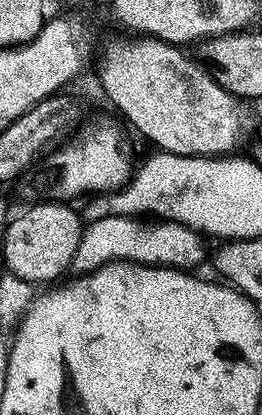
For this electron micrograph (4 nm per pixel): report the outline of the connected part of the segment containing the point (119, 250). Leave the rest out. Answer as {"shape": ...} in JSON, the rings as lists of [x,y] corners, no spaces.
{"shape":[[[110,215],[85,224],[84,234],[78,243],[72,269],[77,274],[91,273],[93,269],[108,265],[111,261],[133,261],[135,265],[166,265],[185,271],[195,270],[195,265],[205,264],[205,238],[199,232],[176,221],[141,219]]]}

